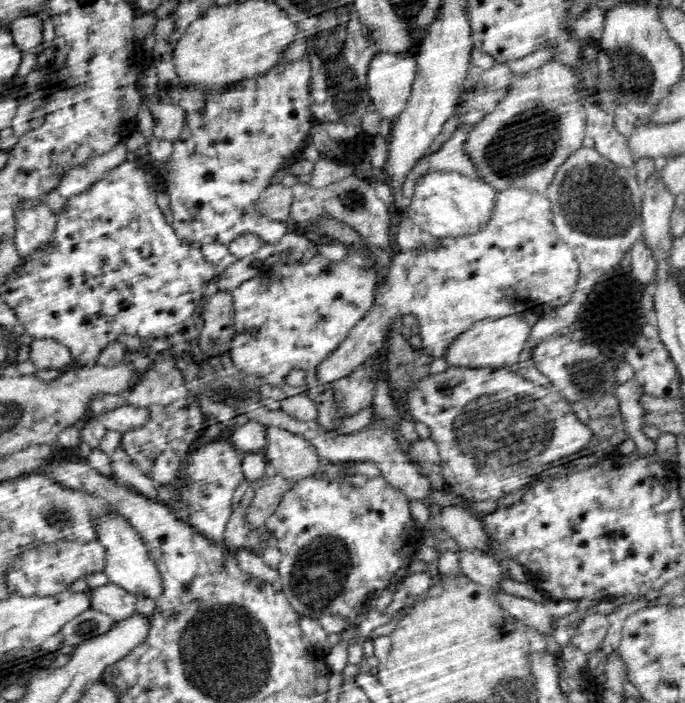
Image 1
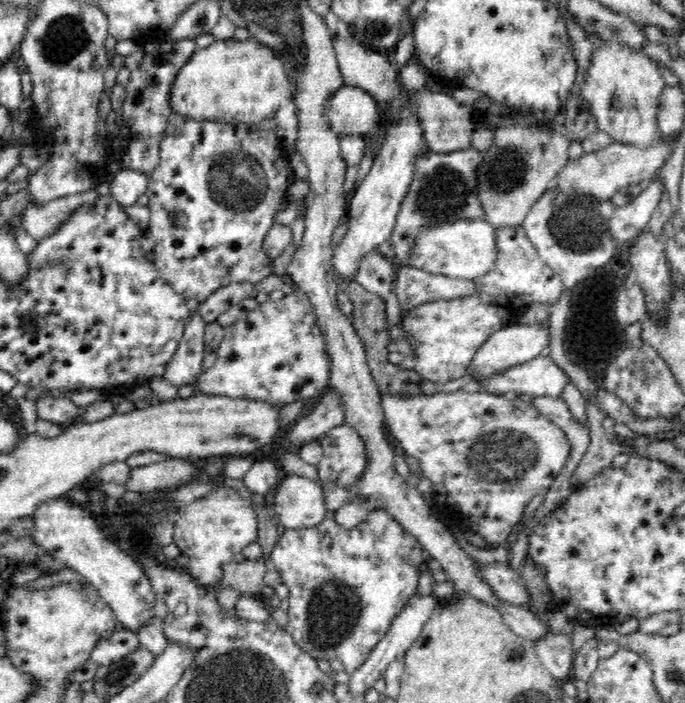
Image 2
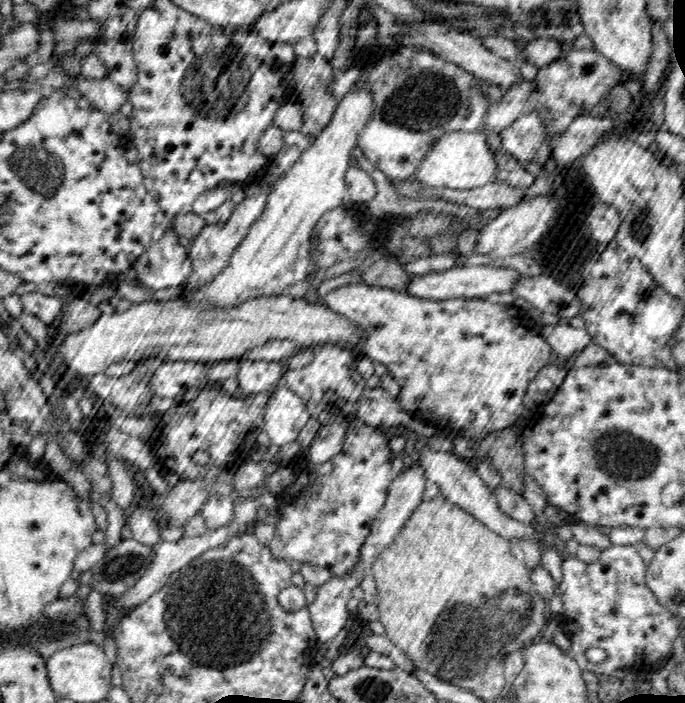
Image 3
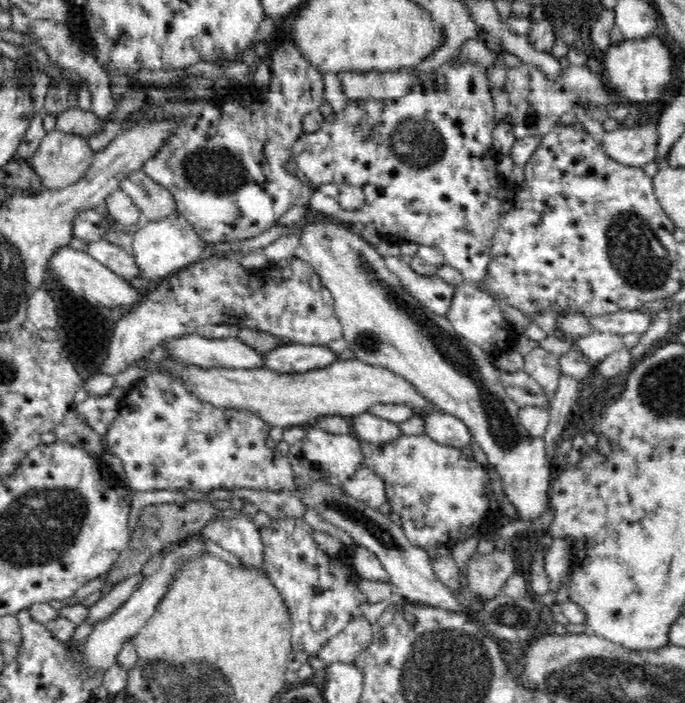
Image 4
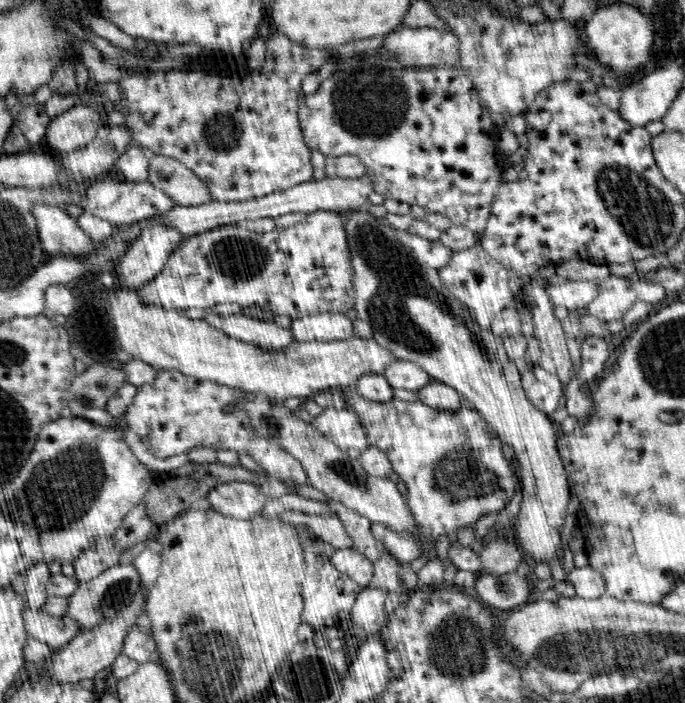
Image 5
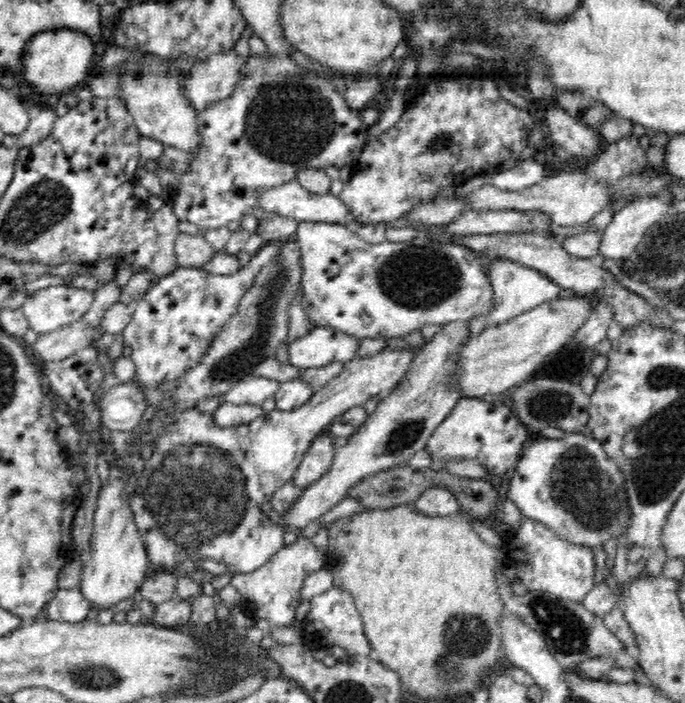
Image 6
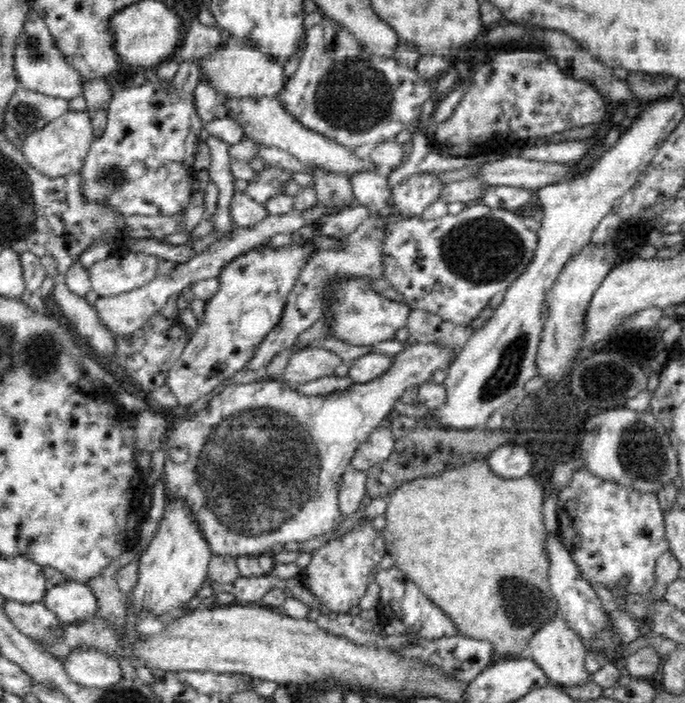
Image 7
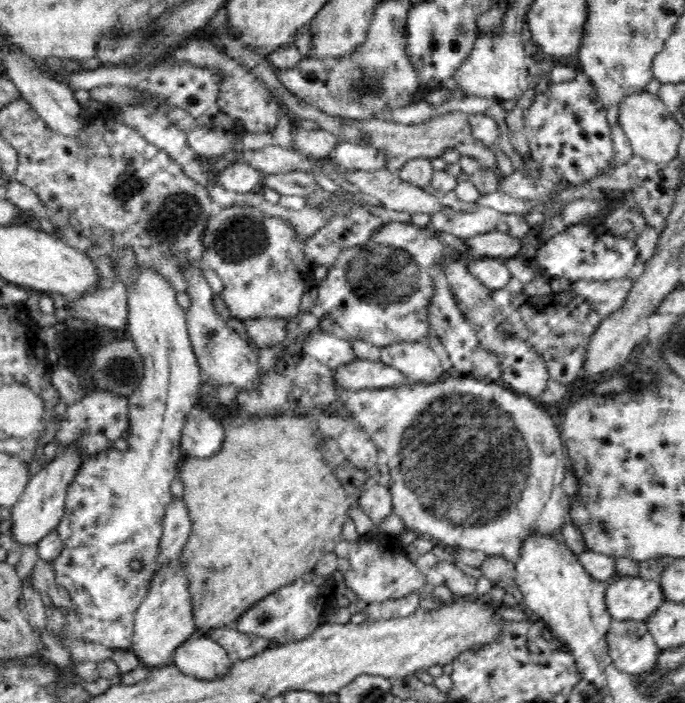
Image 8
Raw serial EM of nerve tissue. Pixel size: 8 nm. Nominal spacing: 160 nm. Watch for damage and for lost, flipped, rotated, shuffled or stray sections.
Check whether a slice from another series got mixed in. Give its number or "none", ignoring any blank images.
none

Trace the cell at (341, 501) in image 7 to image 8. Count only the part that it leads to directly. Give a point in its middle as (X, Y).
(376, 500)

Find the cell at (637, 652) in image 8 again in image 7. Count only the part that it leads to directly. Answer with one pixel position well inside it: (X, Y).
(89, 668)

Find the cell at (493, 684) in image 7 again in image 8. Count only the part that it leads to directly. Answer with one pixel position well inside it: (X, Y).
(202, 658)

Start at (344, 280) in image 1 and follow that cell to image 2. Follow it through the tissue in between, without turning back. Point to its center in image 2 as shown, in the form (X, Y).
(276, 354)

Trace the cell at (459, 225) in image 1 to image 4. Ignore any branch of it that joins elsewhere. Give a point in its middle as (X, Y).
(161, 247)

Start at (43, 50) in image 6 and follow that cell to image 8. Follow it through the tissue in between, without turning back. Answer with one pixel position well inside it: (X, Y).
(557, 22)

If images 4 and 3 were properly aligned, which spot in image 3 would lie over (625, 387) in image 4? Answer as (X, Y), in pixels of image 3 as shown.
(22, 334)

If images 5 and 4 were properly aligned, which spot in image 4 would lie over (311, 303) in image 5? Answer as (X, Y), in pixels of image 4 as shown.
(303, 326)

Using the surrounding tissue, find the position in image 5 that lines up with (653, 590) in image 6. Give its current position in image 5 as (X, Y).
(5, 565)

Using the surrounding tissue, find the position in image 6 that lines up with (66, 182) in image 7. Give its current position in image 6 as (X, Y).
(3, 203)

